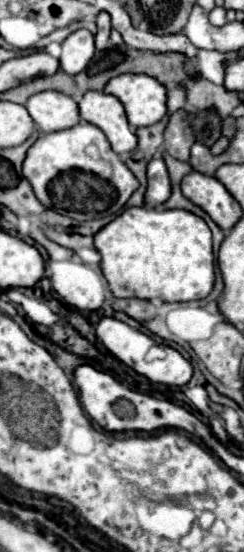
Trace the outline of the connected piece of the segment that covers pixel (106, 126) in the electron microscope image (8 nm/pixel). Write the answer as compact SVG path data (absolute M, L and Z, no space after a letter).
M90 90L78 102L78 112L82 120L98 126L106 134L116 154L124 154L136 148L138 138L132 132L124 114L124 106L116 96Z

